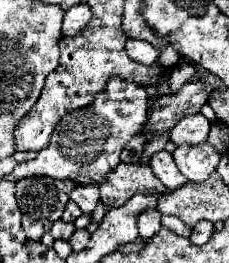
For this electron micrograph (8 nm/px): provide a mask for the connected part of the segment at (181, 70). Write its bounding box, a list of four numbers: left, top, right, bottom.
[167,58,195,92]

